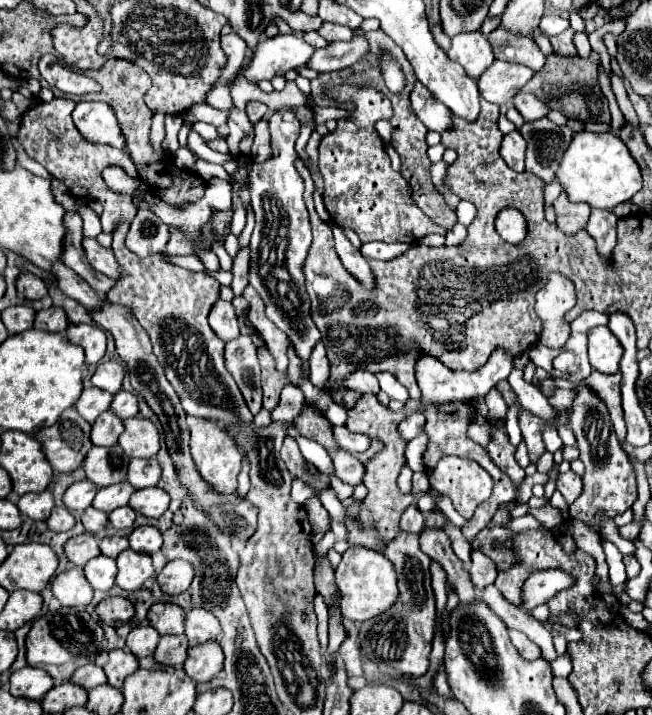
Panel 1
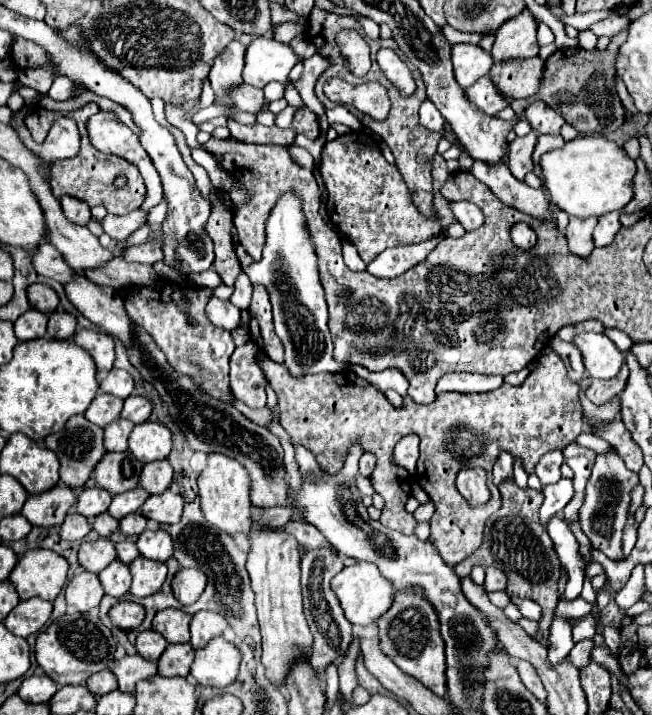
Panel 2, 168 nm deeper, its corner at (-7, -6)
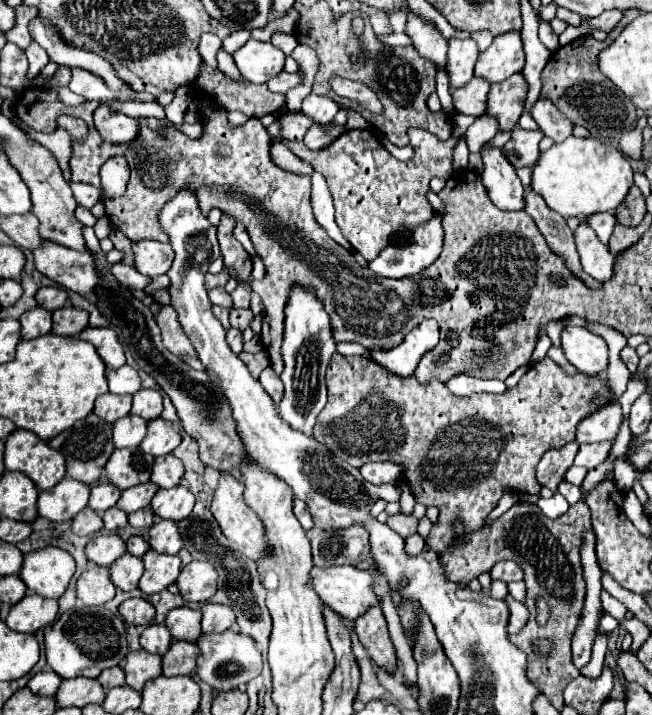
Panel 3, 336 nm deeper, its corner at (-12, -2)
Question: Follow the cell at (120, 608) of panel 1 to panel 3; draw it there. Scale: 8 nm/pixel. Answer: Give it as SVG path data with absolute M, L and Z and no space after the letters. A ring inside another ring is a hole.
M130 598L120 604L118 612L128 624L150 624L154 620L154 606L144 598Z

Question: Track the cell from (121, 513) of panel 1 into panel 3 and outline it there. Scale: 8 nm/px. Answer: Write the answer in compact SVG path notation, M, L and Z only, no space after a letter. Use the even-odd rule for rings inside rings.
M150 508L136 510L136 512L128 514L128 524L134 528L150 528L154 524L154 512Z

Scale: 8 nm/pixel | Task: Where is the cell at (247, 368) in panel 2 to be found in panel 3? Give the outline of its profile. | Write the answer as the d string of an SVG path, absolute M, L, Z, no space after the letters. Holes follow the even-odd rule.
M240 352L240 354L238 354L238 358L248 366L248 370L250 370L250 374L252 374L252 378L254 378L254 380L258 380L260 372L262 372L264 368L268 368L268 366L270 366L270 360L268 360L268 354L266 354L266 352L258 352L258 354Z

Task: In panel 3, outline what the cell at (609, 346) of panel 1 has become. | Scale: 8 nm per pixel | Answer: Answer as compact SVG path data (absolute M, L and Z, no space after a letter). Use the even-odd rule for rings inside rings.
M568 326L562 332L562 350L566 358L588 376L602 376L608 370L608 344L602 336L586 328Z

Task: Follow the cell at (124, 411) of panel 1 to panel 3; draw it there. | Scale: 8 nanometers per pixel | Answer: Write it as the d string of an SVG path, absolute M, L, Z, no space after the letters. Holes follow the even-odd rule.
M138 390L132 402L132 414L158 414L162 412L162 396L156 390Z

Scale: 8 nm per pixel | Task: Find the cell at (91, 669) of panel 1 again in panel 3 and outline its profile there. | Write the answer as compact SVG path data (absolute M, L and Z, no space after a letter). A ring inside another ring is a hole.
M114 666L114 668L108 668L104 670L100 676L98 676L98 682L110 690L110 688L116 688L116 686L122 686L124 684L124 670L120 666Z

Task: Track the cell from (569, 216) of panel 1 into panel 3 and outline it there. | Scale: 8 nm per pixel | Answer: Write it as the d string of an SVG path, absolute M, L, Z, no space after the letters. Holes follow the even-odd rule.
M580 220L580 226L574 230L576 246L582 262L582 270L598 282L604 282L612 276L614 256L610 254L606 244L600 244L596 232L588 226L586 220Z

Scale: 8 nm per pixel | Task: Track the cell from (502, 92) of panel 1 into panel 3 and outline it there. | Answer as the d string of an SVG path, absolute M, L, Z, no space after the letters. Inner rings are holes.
M474 76L466 86L452 90L452 100L458 112L468 114L468 116L482 116L488 108L488 90L490 90L490 82Z

